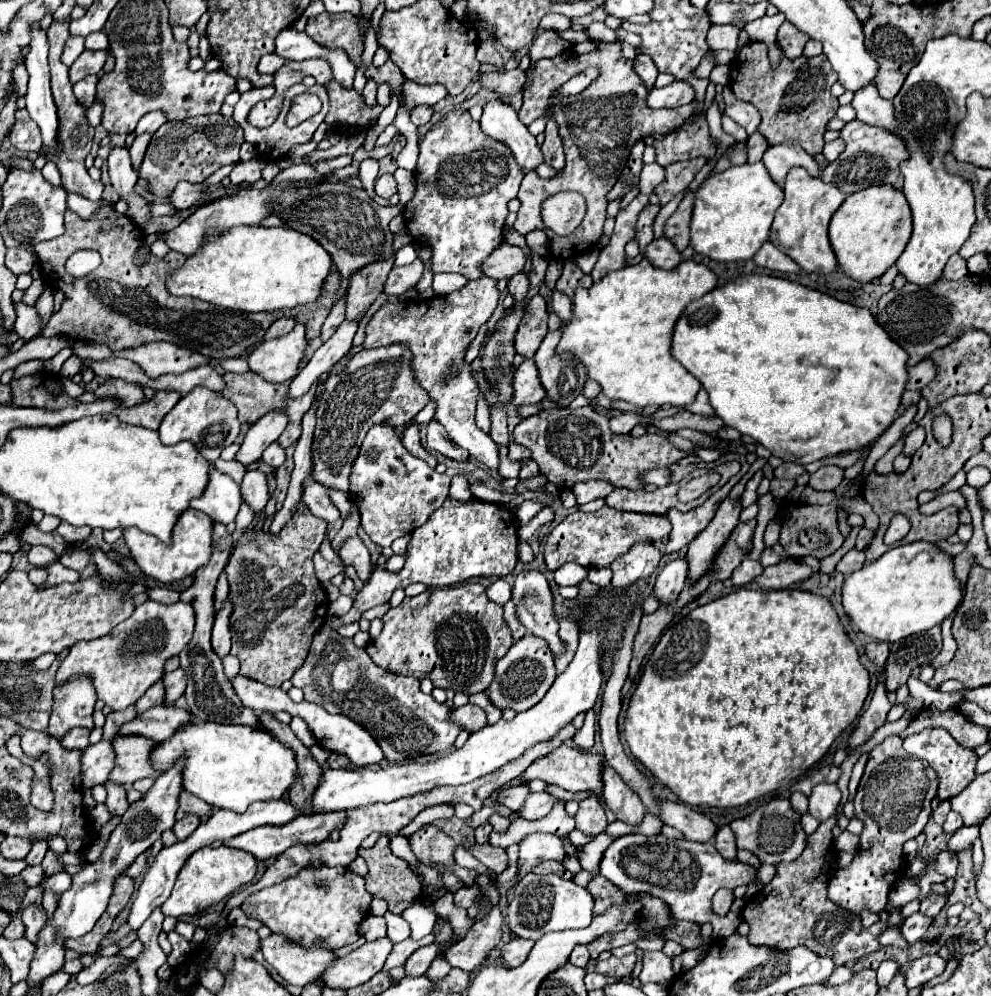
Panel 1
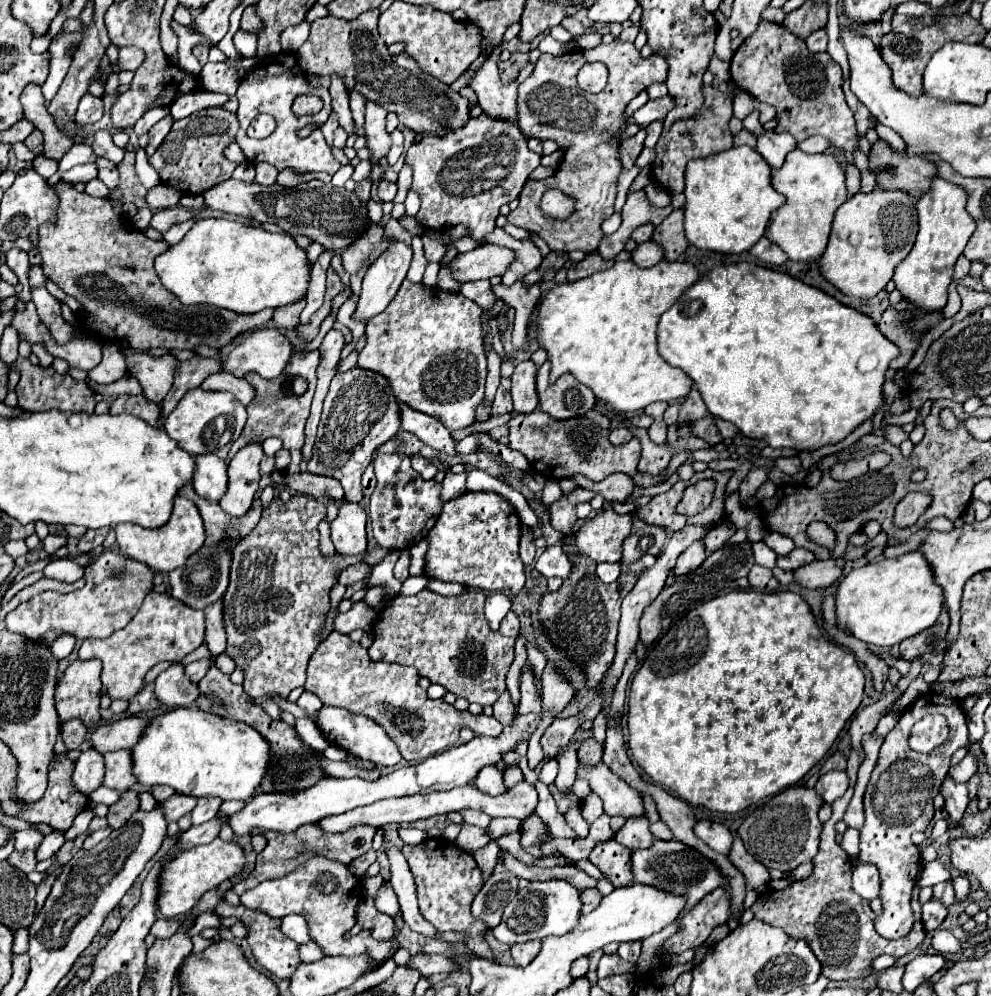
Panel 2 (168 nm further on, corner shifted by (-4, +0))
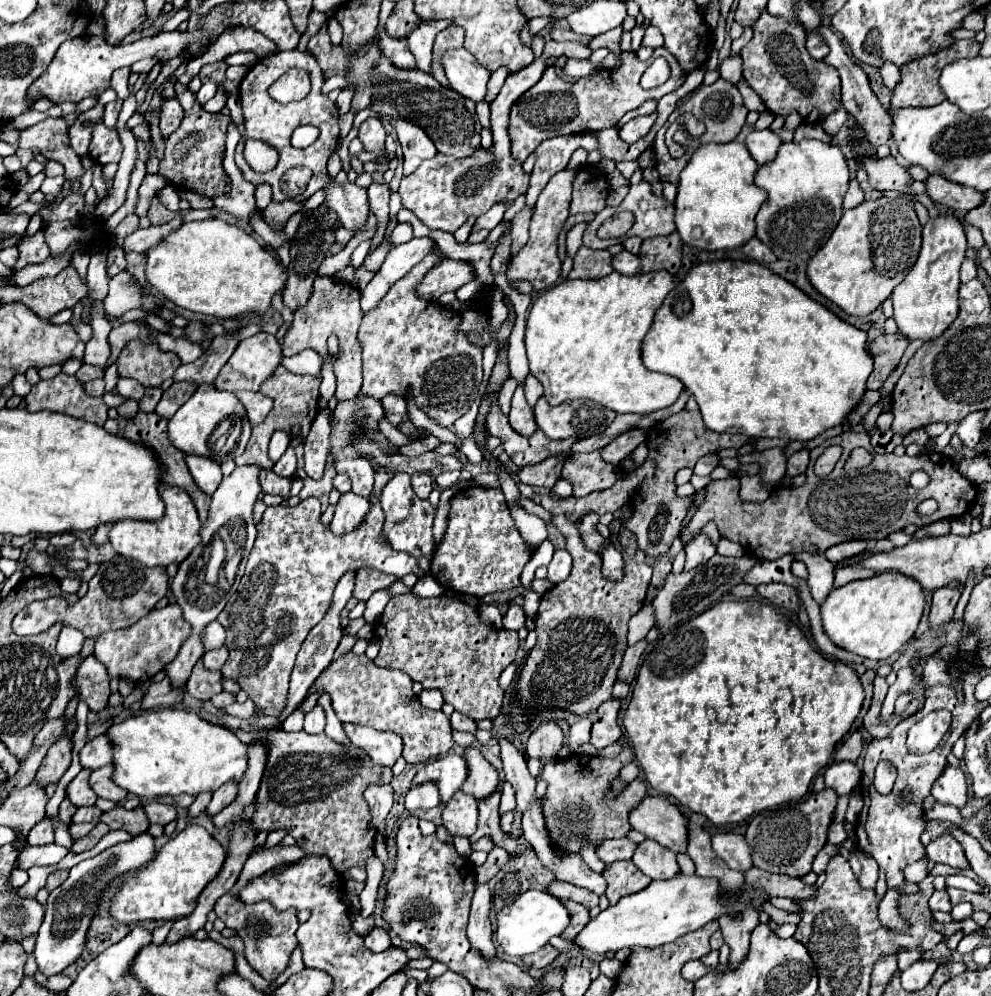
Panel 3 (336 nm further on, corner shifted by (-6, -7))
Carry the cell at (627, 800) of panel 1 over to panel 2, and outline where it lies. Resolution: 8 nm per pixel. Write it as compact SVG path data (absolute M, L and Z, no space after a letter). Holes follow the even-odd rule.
M646 817L626 821L626 825L616 833L616 841L622 843L626 849L650 849L652 847L652 833L650 833L650 823Z

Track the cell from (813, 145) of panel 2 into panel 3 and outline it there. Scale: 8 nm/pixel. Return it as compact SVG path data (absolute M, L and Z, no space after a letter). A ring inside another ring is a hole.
M801 123L794 131L793 142L799 143L803 139L817 139L831 144L833 136L827 134L820 125Z

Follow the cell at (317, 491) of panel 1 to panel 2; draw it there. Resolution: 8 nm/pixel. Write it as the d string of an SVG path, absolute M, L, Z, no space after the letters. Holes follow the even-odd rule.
M274 469L272 471L272 481L278 483L280 487L290 487L296 493L304 493L316 499L328 497L334 501L340 501L344 497L344 489L340 481L324 475L314 475L314 473L294 473L294 475L284 475L282 471Z

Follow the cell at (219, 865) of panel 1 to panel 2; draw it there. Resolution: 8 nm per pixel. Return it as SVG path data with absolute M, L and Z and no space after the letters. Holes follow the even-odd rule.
M214 839L208 845L196 845L172 857L164 863L164 869L158 877L158 911L164 919L178 919L192 911L192 907L200 901L200 897L230 879L232 875L244 869L244 851L236 843L226 843L222 839Z

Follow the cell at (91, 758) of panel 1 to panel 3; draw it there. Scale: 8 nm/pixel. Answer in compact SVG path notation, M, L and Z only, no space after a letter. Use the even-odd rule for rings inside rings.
M82 768L80 774L66 788L66 794L74 806L92 806L96 802L98 796L94 796L94 790L90 788L88 778L90 778L90 770Z

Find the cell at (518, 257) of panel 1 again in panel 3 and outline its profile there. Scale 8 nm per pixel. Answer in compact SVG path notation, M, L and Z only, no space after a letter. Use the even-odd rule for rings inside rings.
M446 258L424 276L416 292L426 300L436 300L440 294L454 292L472 280L476 280L476 268L470 262Z

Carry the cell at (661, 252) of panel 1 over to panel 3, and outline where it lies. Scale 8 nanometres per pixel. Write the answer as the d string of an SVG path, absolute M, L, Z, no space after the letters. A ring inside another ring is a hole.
M626 250L614 256L612 266L614 266L614 270L618 270L620 274L626 274L626 276L634 276L634 274L640 272L640 260L638 260L638 256L630 254Z

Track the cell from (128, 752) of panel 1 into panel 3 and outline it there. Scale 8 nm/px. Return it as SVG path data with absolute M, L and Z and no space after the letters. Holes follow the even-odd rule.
M112 764L94 770L92 776L90 776L90 786L92 786L92 790L94 790L100 798L114 800L114 802L122 802L122 800L128 796L128 792L126 792L124 788L118 788L118 786L114 784L112 772L114 772L114 766L112 766Z

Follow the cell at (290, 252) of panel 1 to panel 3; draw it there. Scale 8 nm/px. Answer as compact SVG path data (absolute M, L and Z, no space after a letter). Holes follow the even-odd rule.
M198 220L198 222L186 222L180 230L172 232L164 238L162 244L152 248L146 254L146 278L148 282L168 300L172 300L176 306L216 316L220 320L224 318L242 318L242 316L262 316L266 310L272 308L272 298L280 294L286 286L286 266L280 262L280 258L272 256L262 244L258 244L252 236L248 236L242 228L230 226L224 220Z

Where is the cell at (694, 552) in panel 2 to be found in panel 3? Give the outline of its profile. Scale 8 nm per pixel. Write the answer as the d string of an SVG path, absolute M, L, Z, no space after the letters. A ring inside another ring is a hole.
M706 534L696 536L692 542L688 542L684 546L684 550L686 550L686 566L684 566L686 572L690 568L696 568L698 564L704 564L706 560L710 560L716 554L716 548L712 546L712 542Z

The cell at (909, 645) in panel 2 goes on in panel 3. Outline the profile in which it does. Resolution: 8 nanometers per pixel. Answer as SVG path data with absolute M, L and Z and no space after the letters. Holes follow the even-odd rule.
M952 584L934 592L932 606L930 606L930 616L928 616L928 628L930 630L938 630L942 624L952 620L954 606L956 606L960 594L962 592L958 592L958 588L954 588Z

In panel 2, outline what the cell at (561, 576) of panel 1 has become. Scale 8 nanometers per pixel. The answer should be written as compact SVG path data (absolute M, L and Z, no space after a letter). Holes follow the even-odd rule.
M550 545L550 547L546 547L544 553L538 557L536 569L538 569L544 577L560 577L560 579L564 579L566 573L572 569L572 563L570 563L570 559L566 557L562 545Z

